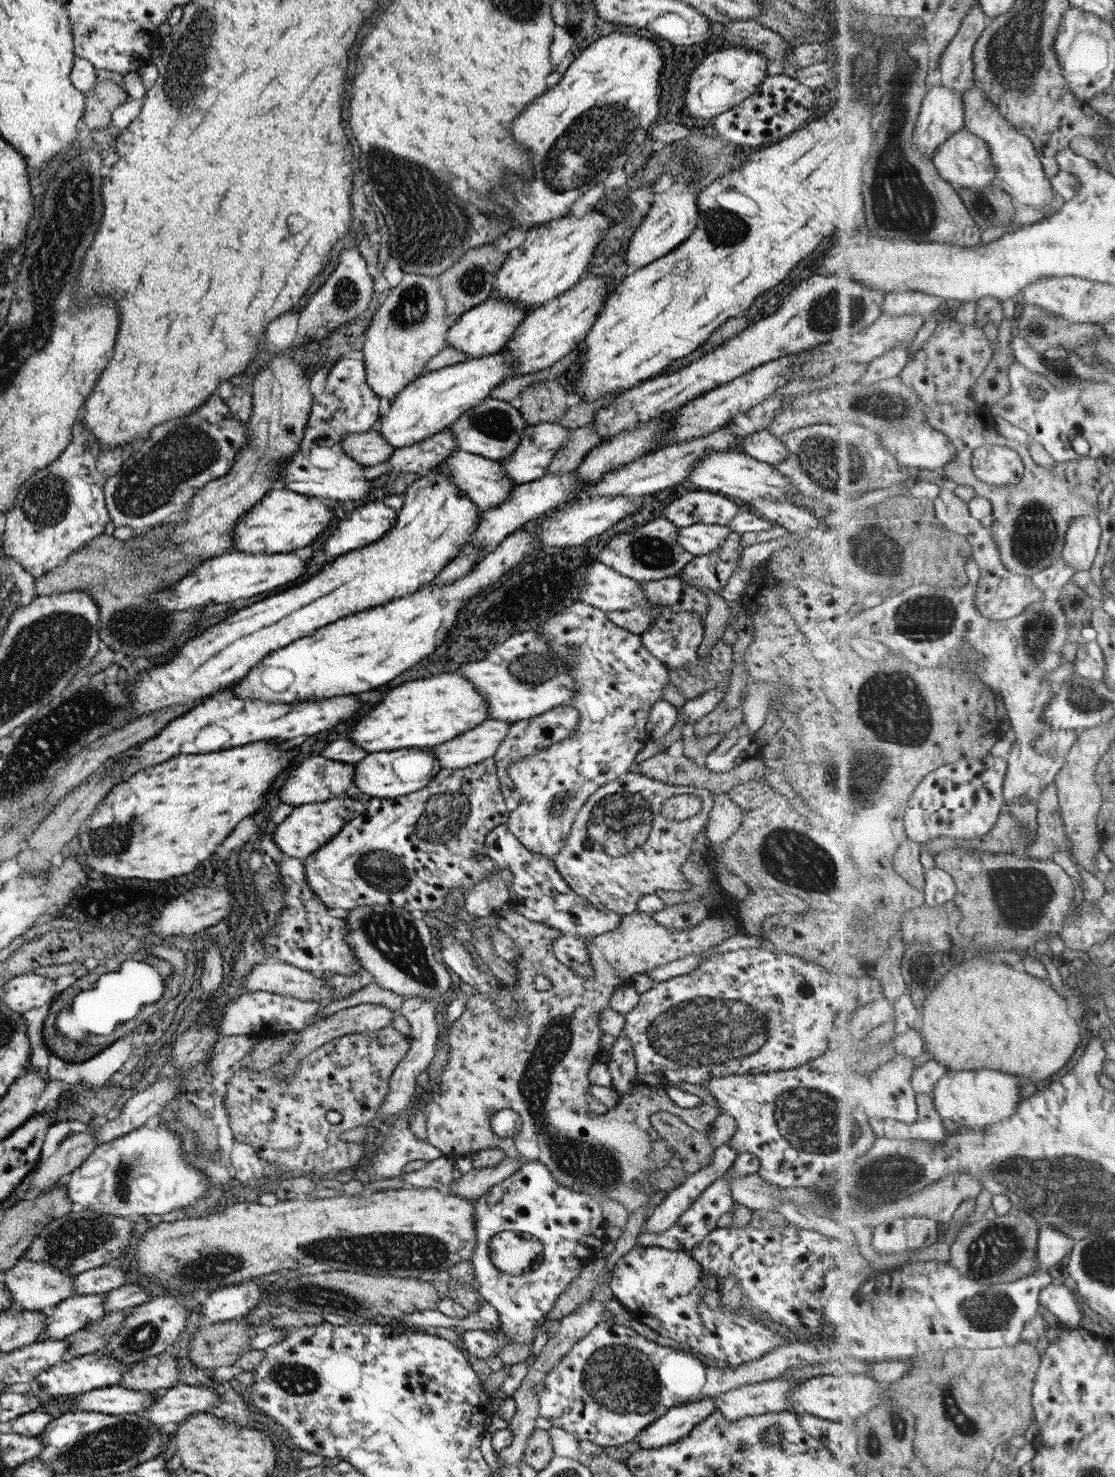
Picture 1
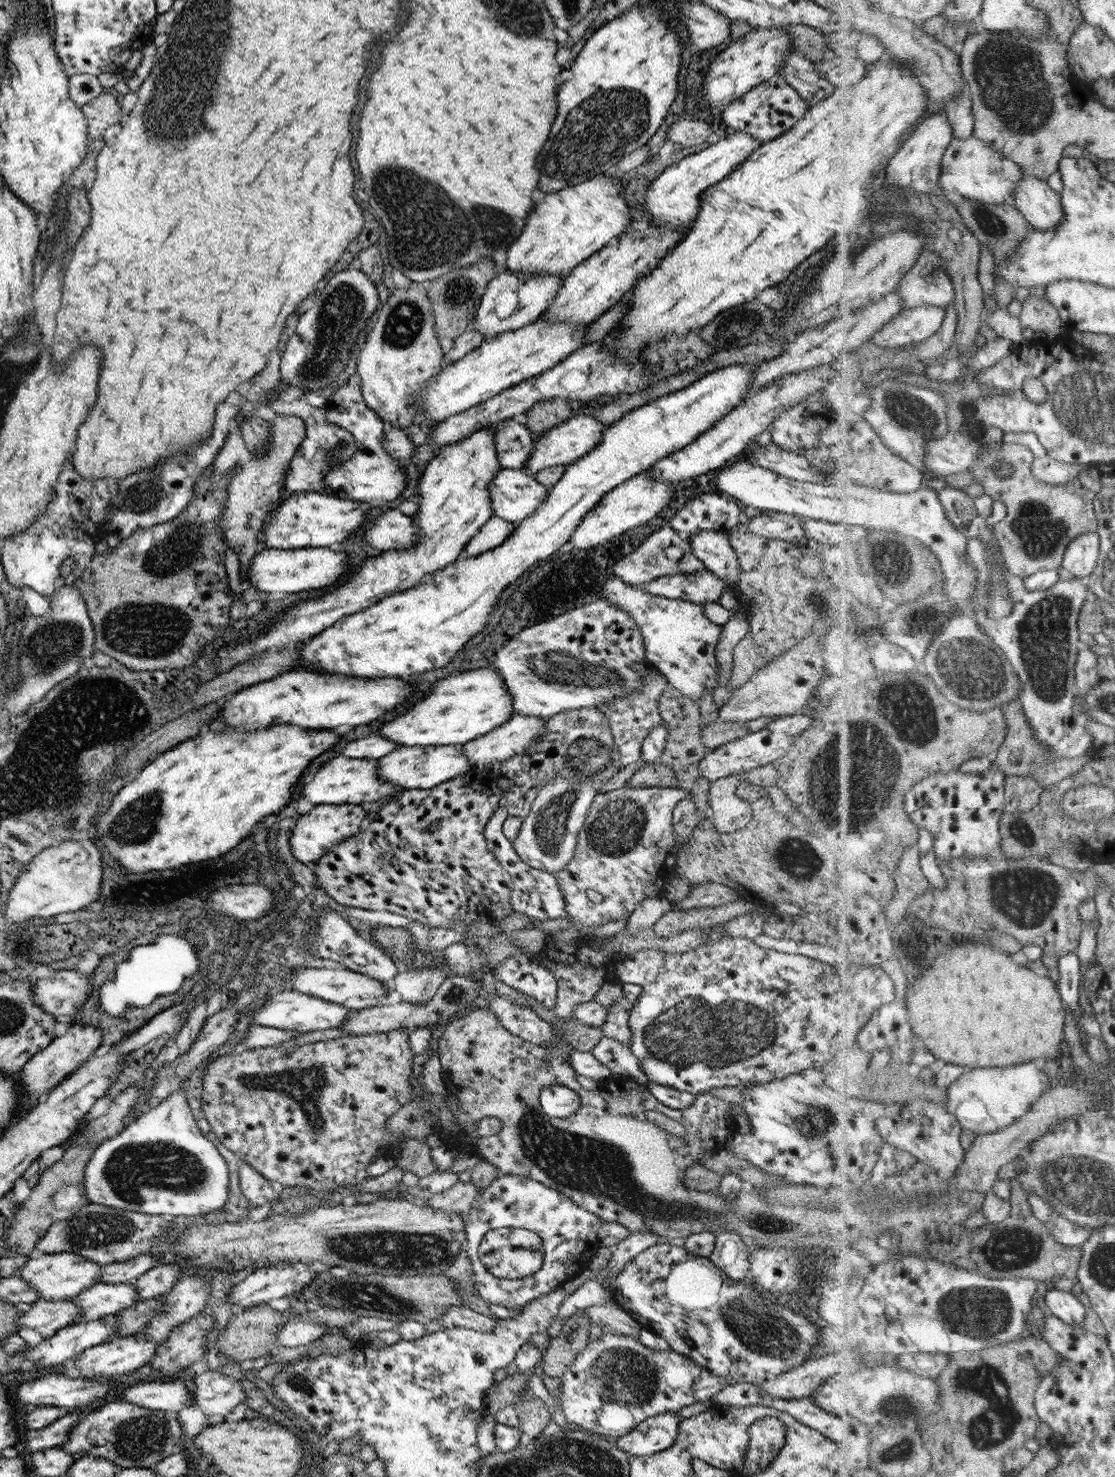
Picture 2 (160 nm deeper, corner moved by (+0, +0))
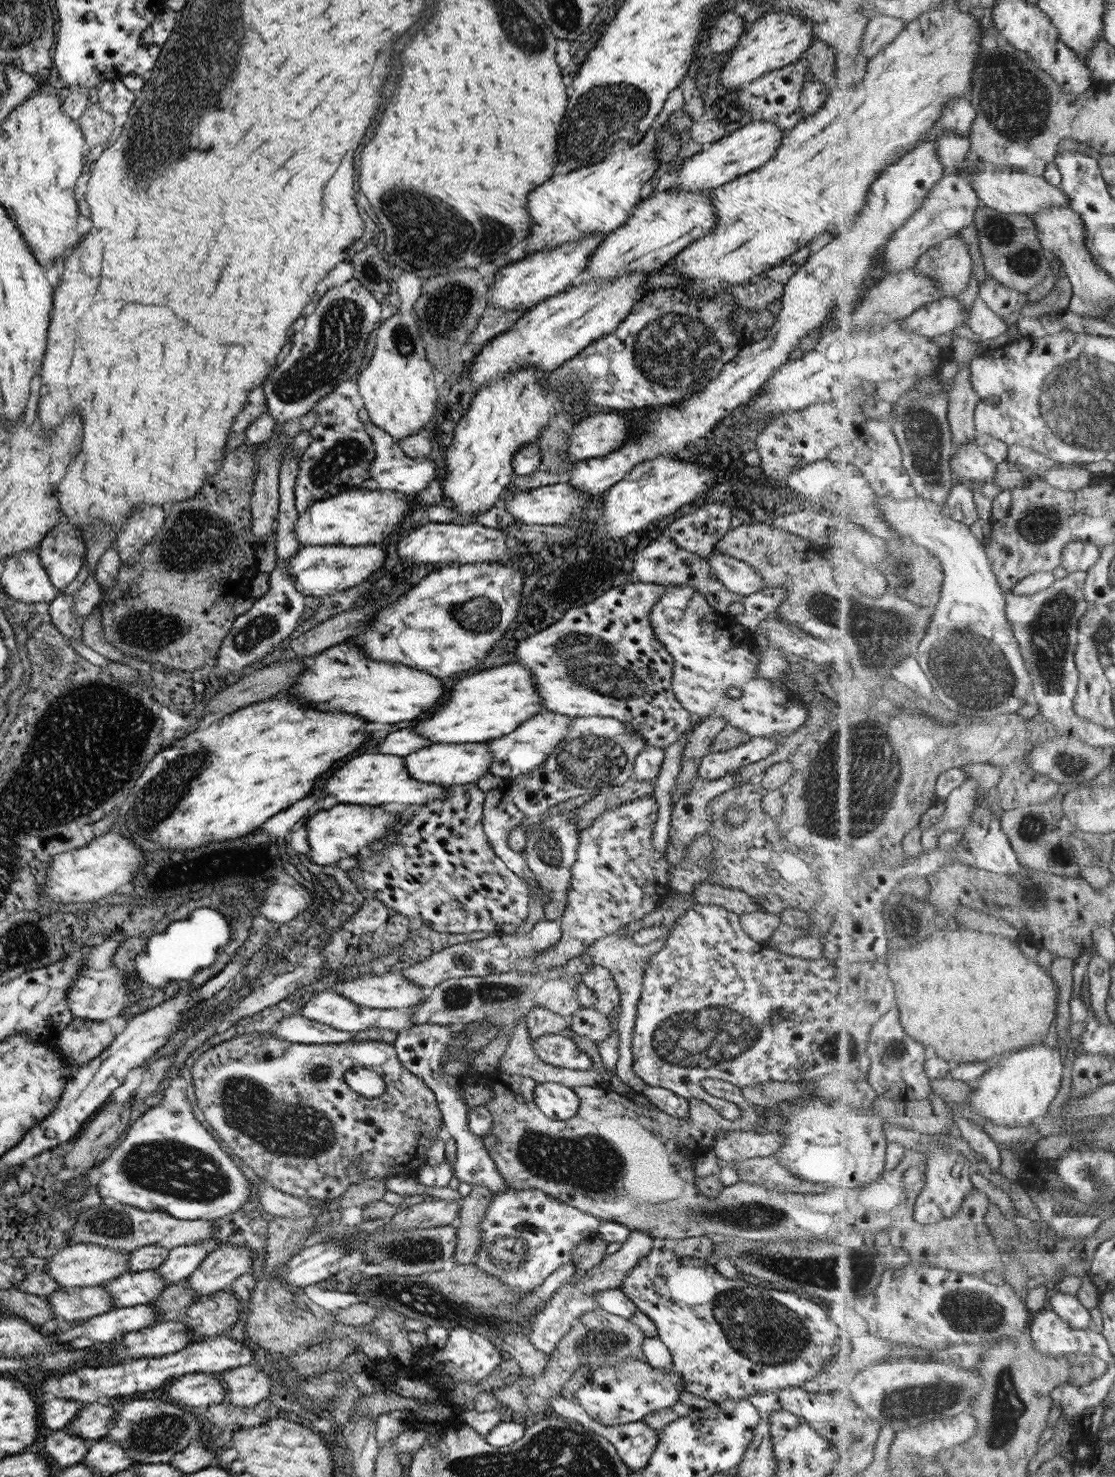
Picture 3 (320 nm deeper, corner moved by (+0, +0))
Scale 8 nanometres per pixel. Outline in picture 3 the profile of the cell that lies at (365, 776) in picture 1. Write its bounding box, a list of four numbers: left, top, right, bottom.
[404,743,491,787]

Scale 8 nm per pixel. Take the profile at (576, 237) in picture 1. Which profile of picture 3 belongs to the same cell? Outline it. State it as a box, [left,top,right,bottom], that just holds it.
[525,139,659,256]

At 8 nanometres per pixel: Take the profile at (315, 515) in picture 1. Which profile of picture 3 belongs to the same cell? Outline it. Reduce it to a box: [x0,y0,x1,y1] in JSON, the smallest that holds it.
[293,488,415,546]

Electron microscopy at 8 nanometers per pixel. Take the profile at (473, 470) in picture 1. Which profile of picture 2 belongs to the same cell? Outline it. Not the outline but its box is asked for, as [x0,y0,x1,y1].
[488,467,548,523]

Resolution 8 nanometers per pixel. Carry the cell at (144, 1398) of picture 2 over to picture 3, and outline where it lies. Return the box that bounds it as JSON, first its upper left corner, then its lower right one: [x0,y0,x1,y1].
[163,1373,226,1409]

